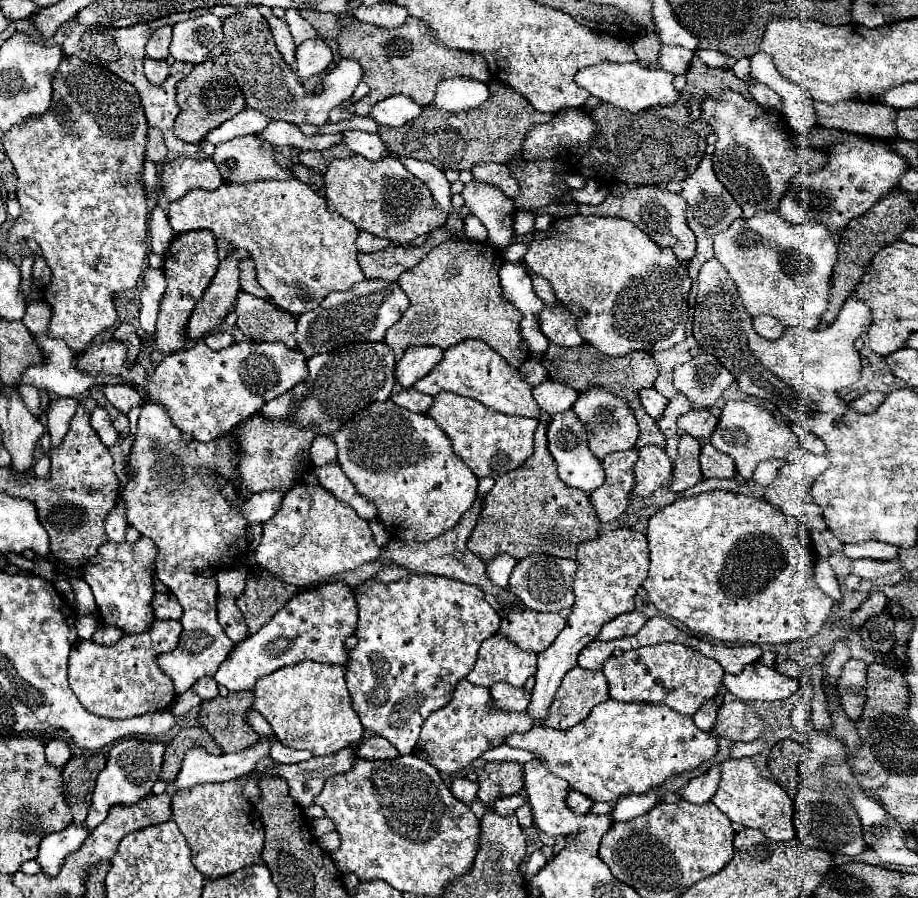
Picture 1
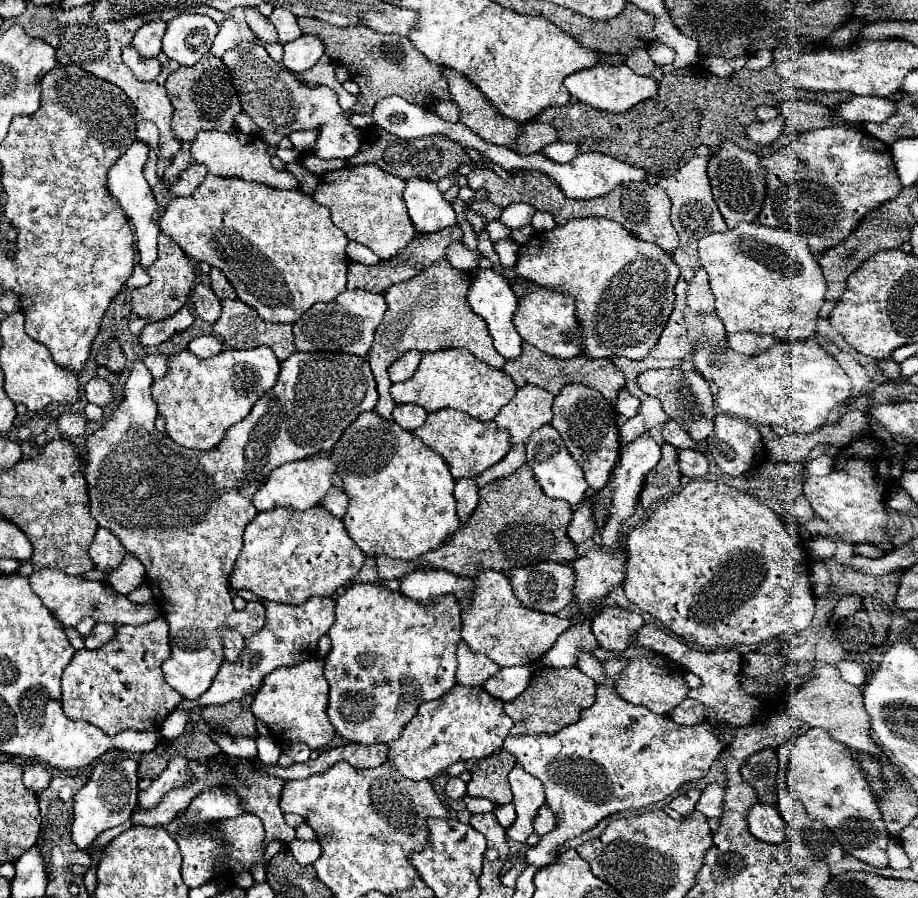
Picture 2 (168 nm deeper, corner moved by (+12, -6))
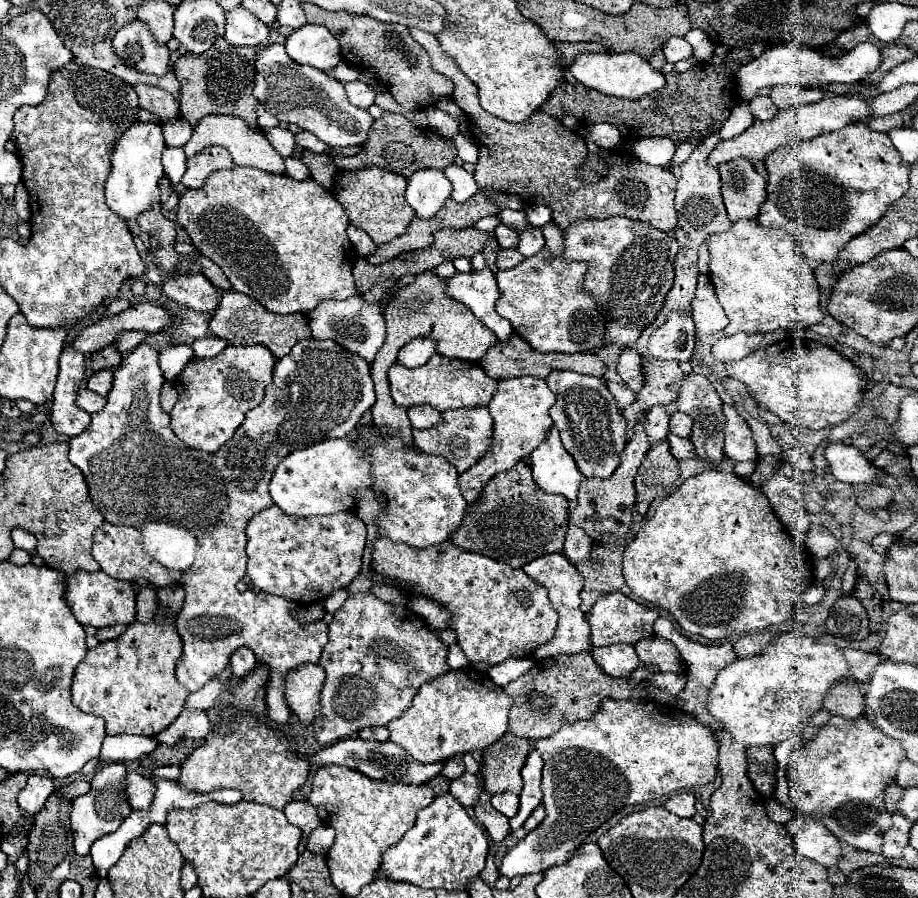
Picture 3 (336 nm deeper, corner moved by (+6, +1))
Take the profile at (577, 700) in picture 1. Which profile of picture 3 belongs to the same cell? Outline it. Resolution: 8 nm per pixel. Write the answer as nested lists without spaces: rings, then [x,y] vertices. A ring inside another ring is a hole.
[[[589,652],[539,660],[529,672],[507,684],[503,690],[513,698],[513,706],[509,710],[509,730],[519,738],[529,740],[549,738],[567,722],[593,718],[603,698],[651,700],[643,682],[631,688],[629,678],[607,676]]]

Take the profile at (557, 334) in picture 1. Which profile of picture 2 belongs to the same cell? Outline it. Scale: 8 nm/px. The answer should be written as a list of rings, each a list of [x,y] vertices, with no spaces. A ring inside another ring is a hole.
[[[533,287],[527,297],[519,299],[519,309],[513,317],[517,333],[543,353],[559,359],[571,359],[581,353],[579,349],[579,323],[575,319],[575,301],[569,295],[545,287]]]

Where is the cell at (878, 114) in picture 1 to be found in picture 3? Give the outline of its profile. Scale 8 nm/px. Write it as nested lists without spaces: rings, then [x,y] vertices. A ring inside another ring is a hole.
[[[773,86],[769,98],[777,104],[777,108],[785,110],[791,106],[805,106],[819,102],[823,98],[823,90],[805,90],[799,86]]]

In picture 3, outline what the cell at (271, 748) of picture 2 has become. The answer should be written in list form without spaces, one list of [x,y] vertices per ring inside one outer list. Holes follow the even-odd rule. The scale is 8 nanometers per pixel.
[[[361,738],[339,740],[335,744],[319,750],[315,756],[311,756],[307,760],[311,764],[319,764],[319,766],[329,766],[329,764],[347,766],[351,770],[365,774],[371,780],[399,780],[399,782],[405,782],[405,784],[425,784],[433,776],[437,776],[443,768],[443,762],[433,762],[433,764],[417,762],[413,756],[409,756],[405,752],[405,748],[401,748],[399,744],[395,744],[391,740],[375,742],[375,740],[361,740]]]

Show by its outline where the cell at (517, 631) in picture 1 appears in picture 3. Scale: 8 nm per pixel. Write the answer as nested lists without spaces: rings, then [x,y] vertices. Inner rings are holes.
[[[375,538],[373,542],[373,572],[383,578],[391,578],[395,582],[405,584],[405,592],[409,596],[425,596],[429,600],[439,602],[451,612],[449,628],[457,634],[457,644],[465,652],[467,660],[471,664],[485,662],[489,666],[501,664],[507,658],[527,658],[531,652],[549,642],[553,638],[553,632],[557,628],[557,610],[547,598],[547,590],[531,580],[521,568],[511,568],[505,562],[491,560],[477,552],[467,552],[459,546],[455,546],[451,540],[443,540],[439,544],[427,546],[427,548],[413,548],[407,544],[397,544],[389,538]]]

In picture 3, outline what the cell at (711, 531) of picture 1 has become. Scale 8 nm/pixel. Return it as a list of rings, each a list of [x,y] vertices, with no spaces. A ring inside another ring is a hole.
[[[707,470],[685,480],[663,500],[653,520],[645,522],[623,554],[623,576],[631,592],[673,614],[685,632],[719,640],[791,620],[795,602],[813,582],[811,562],[773,514],[761,488],[735,474]]]

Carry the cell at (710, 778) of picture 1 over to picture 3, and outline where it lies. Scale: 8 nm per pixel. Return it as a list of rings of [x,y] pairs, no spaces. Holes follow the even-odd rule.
[[[679,792],[679,794],[673,794],[669,796],[665,802],[663,802],[663,808],[681,816],[681,818],[691,818],[695,816],[695,794],[693,792]]]

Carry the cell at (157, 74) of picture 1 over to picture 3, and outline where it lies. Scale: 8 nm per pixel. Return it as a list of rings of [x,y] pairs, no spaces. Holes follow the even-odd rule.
[[[133,20],[123,26],[123,36],[113,36],[113,50],[115,54],[131,68],[143,74],[163,76],[167,72],[169,62],[169,48],[159,44],[149,26],[141,20]]]

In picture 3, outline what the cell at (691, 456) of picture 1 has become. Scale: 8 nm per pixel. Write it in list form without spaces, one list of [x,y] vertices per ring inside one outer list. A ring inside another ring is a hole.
[[[661,440],[647,452],[647,458],[643,460],[643,464],[635,474],[635,488],[641,488],[641,492],[637,490],[637,494],[645,496],[645,498],[637,496],[635,504],[637,512],[645,516],[655,498],[667,496],[667,488],[677,480],[677,476],[679,476],[679,464],[671,456],[667,440]]]

